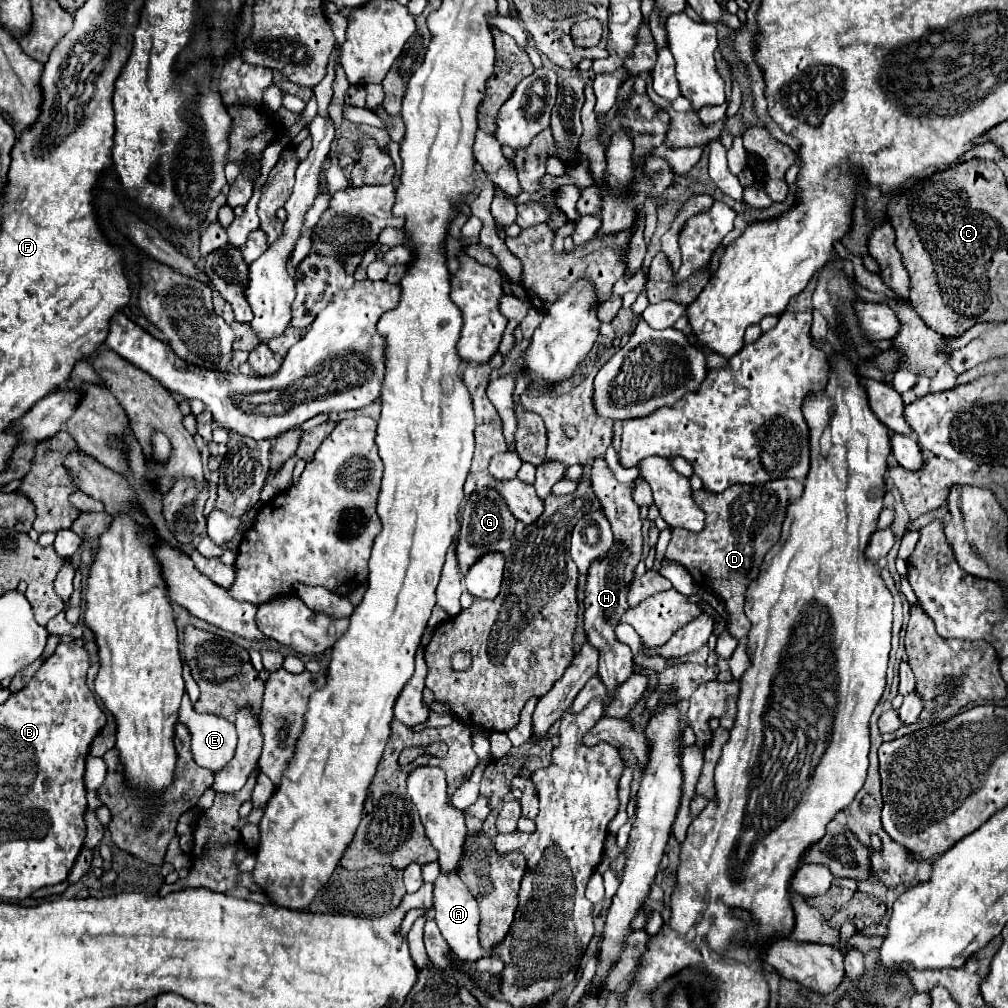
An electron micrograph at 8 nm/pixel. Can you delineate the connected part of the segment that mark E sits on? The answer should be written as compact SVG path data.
M189 695L183 697L179 721L191 733L191 751L199 767L219 771L233 759L237 745L237 731L233 723L219 715L195 713Z

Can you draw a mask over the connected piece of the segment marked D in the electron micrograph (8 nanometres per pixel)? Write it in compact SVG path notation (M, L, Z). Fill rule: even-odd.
M775 479L759 485L733 485L723 493L711 493L707 489L693 491L693 501L705 511L705 529L693 533L677 527L671 533L667 547L667 561L683 565L701 589L715 591L729 613L727 631L745 641L751 623L743 611L747 585L759 575L761 563L769 549L779 543L783 521L787 517L789 503L803 495L803 483L797 479Z

